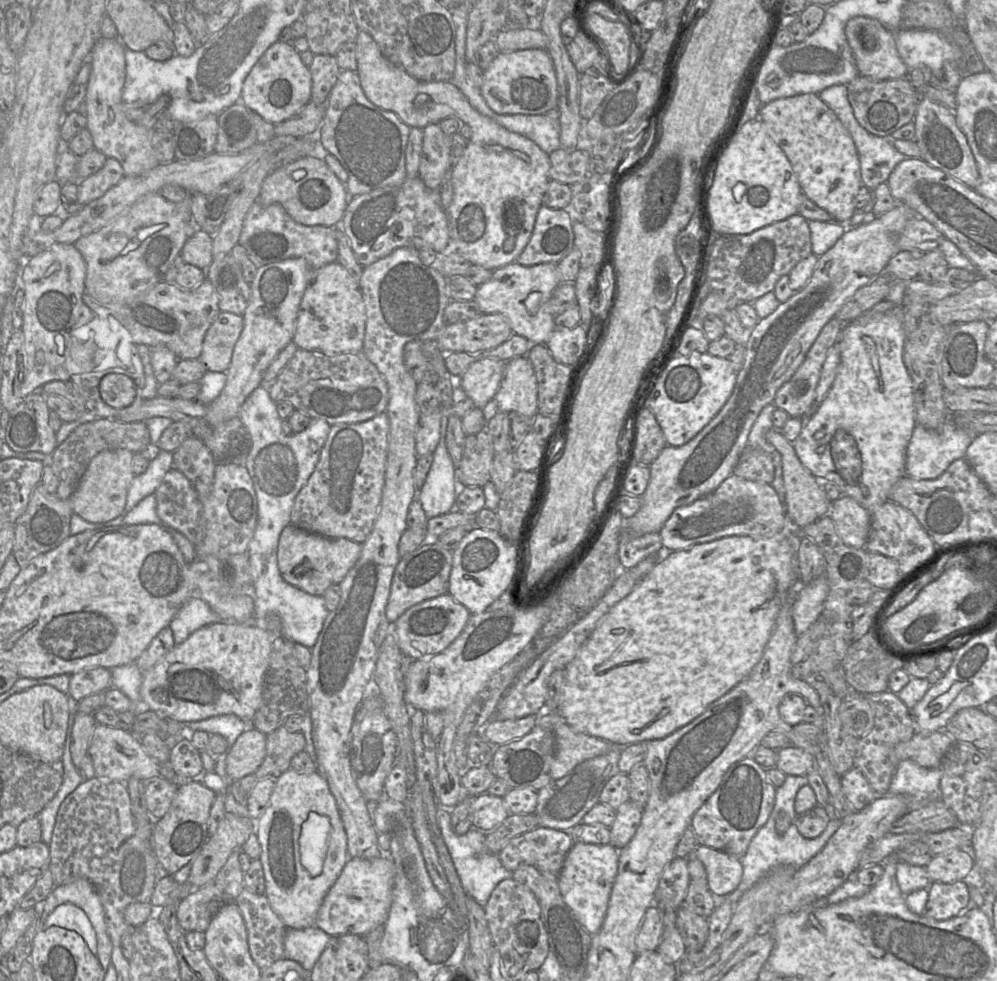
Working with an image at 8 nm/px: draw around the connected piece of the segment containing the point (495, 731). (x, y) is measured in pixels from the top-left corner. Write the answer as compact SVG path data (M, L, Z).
M537 715L519 719L491 719L479 733L491 745L503 745L528 734L536 727Z

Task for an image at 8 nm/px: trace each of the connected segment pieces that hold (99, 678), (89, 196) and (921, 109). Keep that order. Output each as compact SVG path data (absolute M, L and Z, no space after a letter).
M94 667L83 669L70 677L69 697L72 703L97 692L105 692L112 687L111 669Z
M107 157L105 164L98 172L78 181L77 201L81 205L89 204L103 196L124 176L124 170L119 161Z
M920 97L913 122L914 141L921 149L921 158L932 167L975 189L980 180L979 171L967 138L957 125L954 112L928 98Z

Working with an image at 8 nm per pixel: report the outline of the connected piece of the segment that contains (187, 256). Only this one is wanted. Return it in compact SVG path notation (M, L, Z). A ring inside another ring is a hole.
M193 227L180 255L186 264L207 270L213 261L213 236Z

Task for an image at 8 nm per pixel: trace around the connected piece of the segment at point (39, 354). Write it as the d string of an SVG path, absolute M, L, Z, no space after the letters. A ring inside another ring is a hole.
M55 244L48 249L34 255L32 258L27 259L22 268L20 269L20 286L24 289L24 312L23 312L23 324L21 331L23 333L23 343L25 349L25 367L24 367L24 379L20 388L21 397L25 398L29 394L40 391L41 388L48 382L69 381L74 374L81 374L87 372L98 372L110 368L121 368L125 370L125 374L128 372L134 372L134 367L131 361L131 351L136 344L132 340L130 332L114 317L109 316L102 318L96 315L83 301L83 294L85 290L85 278L86 278L86 263L77 250L74 244Z

